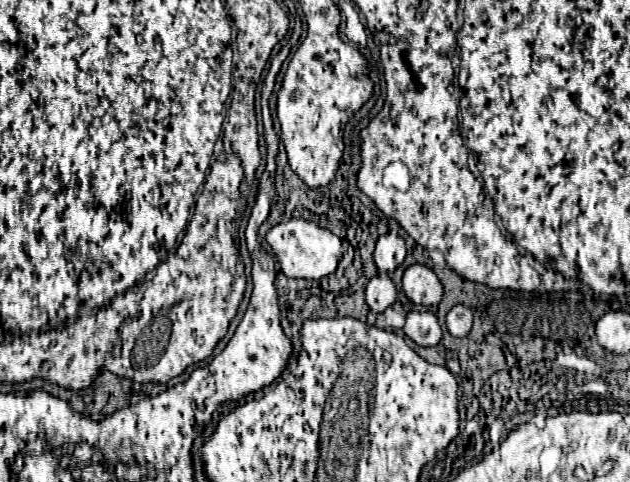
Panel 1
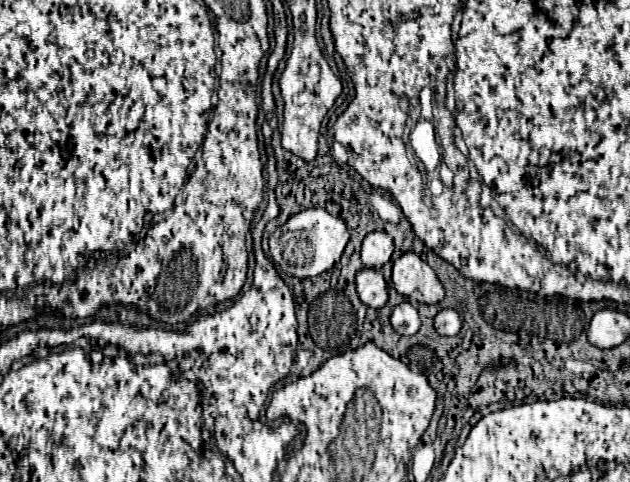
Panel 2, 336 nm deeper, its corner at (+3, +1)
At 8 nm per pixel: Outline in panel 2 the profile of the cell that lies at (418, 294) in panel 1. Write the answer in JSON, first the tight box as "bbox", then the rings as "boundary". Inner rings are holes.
{"bbox":[392,251,444,305],"boundary":[[[412,251],[394,261],[392,285],[400,295],[408,297],[414,303],[430,305],[444,299],[444,287],[438,281],[436,273]]]}

